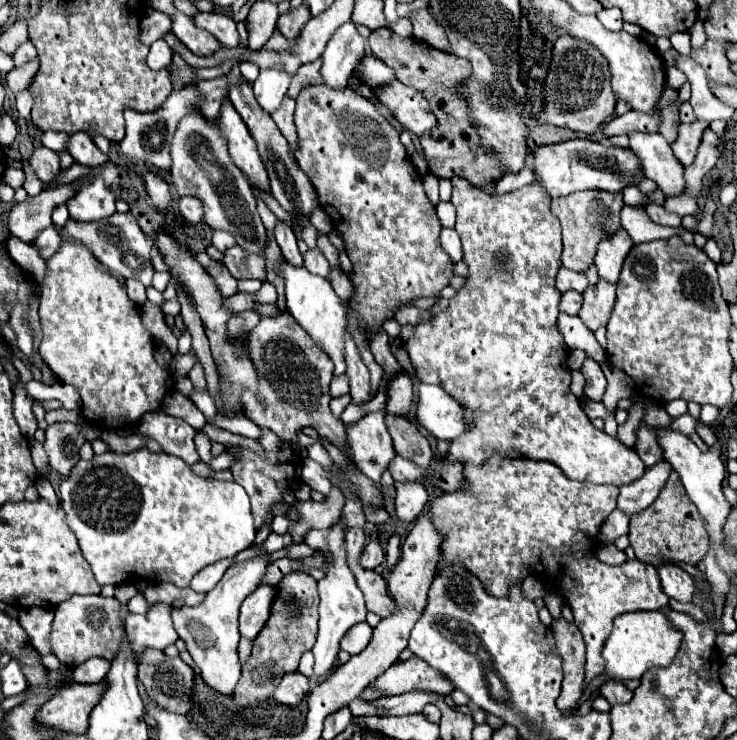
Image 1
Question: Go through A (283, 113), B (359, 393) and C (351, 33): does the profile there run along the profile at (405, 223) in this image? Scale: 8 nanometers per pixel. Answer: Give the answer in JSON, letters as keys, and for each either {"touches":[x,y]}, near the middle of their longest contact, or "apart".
{"A":{"touches":[295,128]},"B":{"touches":[362,360]},"C":{"touches":[334,88]}}

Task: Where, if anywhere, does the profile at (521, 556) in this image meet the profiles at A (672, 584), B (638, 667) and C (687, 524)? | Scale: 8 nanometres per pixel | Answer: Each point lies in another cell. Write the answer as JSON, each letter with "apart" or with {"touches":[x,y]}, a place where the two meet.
{"A":{"touches":[661,584]},"B":{"touches":[611,630]},"C":{"touches":[645,562]}}

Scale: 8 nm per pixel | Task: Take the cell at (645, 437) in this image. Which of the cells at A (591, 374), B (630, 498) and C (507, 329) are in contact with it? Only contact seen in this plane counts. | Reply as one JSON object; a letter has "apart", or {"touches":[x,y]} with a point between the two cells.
{"A":"apart","B":{"touches":[656,463]},"C":{"touches":[639,457]}}

